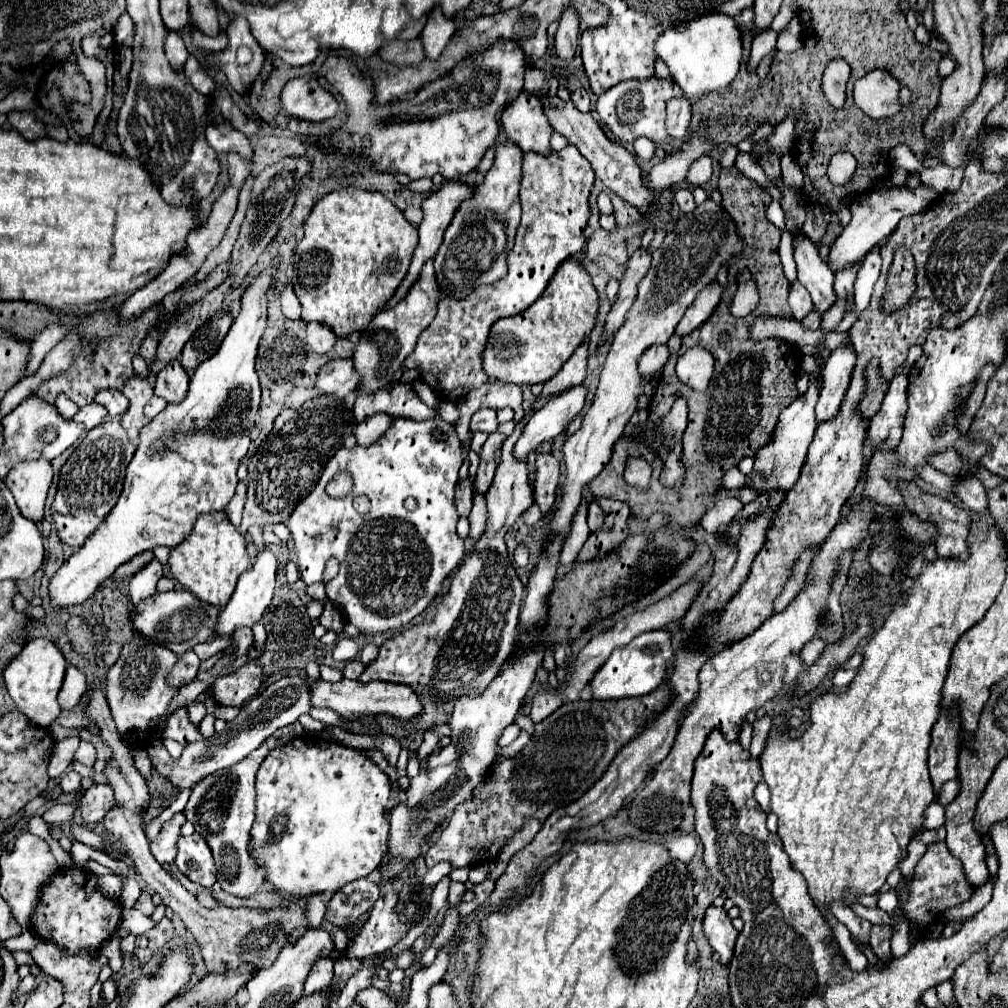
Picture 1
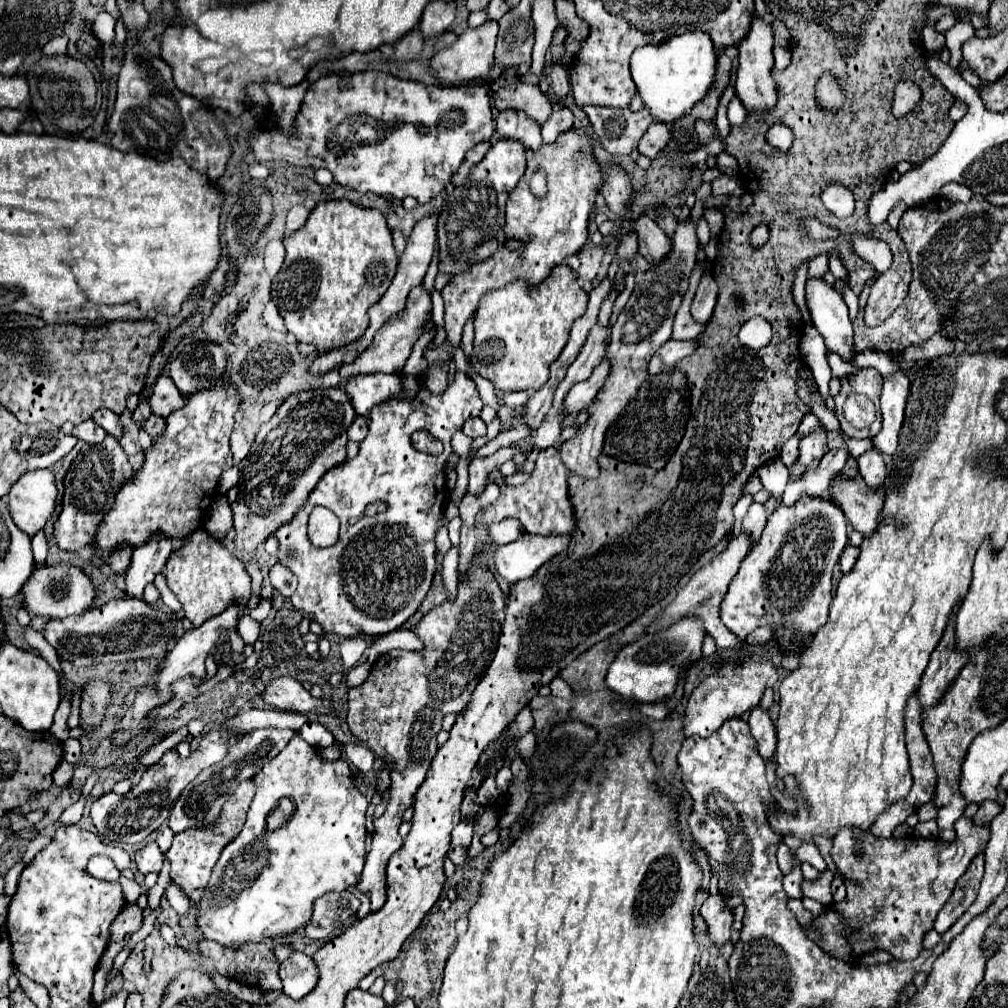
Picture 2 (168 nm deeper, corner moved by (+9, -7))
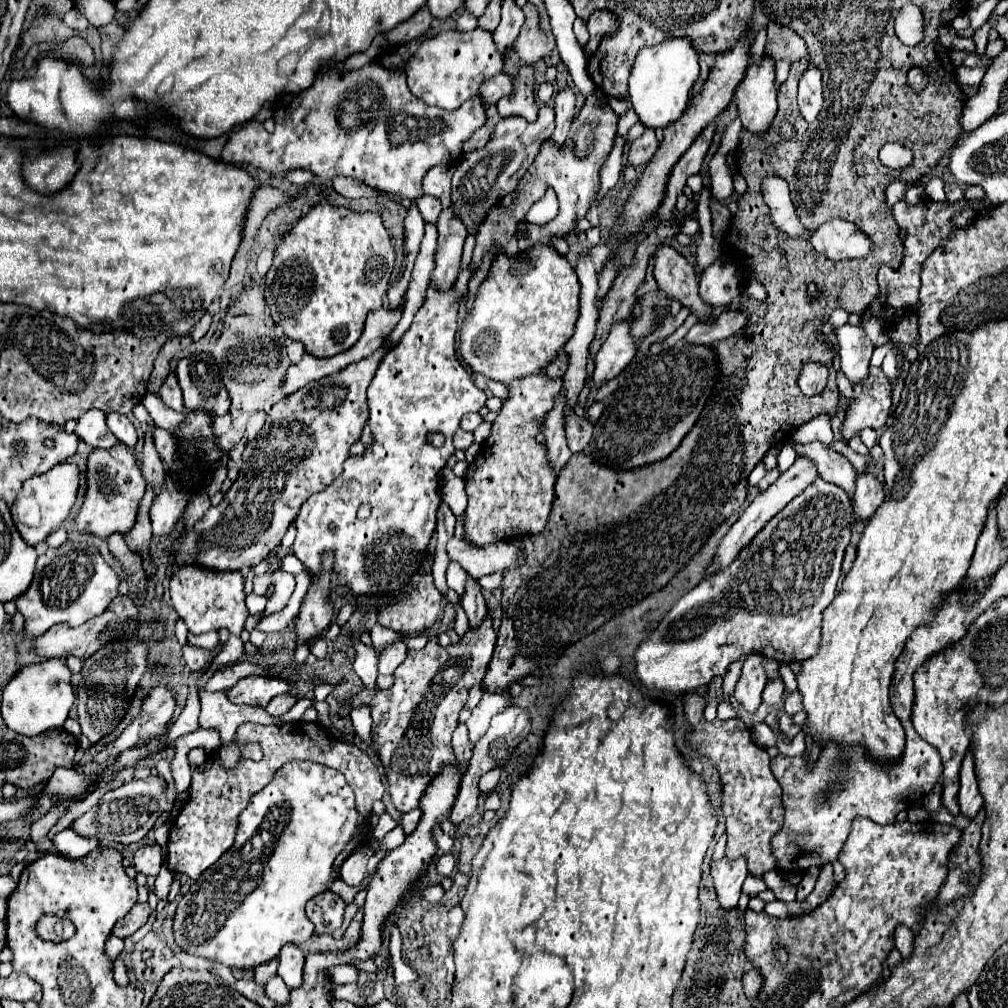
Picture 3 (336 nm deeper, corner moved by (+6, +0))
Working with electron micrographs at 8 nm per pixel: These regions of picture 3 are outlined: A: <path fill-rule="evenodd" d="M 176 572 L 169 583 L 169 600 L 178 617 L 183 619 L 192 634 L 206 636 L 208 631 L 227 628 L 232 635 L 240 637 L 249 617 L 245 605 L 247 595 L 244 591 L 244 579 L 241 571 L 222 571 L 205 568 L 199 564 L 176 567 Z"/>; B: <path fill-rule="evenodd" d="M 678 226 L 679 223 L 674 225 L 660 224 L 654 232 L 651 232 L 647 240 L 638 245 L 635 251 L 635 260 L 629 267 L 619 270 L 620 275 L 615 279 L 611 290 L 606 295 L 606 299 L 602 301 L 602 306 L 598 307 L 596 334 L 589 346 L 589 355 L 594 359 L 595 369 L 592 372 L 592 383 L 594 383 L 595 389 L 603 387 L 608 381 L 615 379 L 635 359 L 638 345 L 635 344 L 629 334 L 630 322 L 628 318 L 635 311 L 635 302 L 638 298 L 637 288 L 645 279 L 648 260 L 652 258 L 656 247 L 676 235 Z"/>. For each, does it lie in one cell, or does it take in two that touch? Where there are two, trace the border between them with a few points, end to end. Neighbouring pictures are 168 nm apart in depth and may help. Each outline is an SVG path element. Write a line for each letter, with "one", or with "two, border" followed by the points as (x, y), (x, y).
A: one
B: two, border (627, 320), (620, 320), (611, 327), (606, 339), (600, 345), (593, 358)

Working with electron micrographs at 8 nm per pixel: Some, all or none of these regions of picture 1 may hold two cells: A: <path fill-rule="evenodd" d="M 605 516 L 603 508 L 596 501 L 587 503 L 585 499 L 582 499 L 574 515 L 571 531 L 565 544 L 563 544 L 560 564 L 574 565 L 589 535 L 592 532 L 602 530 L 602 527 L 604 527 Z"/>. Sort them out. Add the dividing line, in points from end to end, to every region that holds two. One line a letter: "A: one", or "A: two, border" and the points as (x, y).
A: two, border (589, 503), (587, 506), (587, 524), (591, 532)

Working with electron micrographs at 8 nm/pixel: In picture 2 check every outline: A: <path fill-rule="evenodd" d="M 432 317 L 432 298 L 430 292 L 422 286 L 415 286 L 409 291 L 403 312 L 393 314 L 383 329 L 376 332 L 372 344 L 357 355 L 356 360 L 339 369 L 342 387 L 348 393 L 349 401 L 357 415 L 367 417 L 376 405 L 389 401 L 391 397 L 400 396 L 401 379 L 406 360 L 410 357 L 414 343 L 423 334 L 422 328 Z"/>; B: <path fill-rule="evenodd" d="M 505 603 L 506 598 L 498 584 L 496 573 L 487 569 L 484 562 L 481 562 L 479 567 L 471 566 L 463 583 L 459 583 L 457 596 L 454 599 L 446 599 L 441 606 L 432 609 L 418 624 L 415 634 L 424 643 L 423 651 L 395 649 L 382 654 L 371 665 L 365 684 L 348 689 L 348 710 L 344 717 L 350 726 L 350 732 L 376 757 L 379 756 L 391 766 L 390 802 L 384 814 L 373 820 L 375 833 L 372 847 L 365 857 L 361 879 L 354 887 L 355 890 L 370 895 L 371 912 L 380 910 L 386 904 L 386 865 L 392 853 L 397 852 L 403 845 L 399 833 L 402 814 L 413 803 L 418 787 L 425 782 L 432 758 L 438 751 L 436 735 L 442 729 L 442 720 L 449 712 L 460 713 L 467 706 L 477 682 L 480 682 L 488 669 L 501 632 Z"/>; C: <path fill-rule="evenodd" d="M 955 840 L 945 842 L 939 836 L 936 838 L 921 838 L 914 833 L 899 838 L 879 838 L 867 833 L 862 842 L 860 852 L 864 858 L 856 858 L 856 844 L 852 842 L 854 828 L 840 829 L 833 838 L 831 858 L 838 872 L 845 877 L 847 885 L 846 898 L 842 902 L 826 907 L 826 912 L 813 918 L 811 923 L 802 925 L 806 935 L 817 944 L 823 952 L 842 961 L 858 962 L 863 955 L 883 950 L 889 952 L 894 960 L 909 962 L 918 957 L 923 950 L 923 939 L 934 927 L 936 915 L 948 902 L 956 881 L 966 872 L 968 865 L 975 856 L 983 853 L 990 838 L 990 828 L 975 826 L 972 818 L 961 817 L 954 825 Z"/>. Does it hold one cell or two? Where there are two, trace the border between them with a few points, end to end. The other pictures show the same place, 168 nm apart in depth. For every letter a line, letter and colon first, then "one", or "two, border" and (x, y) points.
A: two, border (399, 374), (386, 372), (358, 373), (342, 382)
B: one
C: one

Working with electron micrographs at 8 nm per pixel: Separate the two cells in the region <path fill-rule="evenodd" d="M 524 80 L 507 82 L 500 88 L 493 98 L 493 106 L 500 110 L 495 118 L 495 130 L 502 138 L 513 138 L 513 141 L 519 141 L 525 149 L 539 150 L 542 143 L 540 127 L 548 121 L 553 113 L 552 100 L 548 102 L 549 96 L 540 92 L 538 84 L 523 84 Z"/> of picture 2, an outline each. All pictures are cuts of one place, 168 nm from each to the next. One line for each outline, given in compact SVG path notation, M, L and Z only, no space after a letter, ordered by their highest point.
M524 80L507 82L504 87L500 88L493 98L493 106L500 111L518 110L524 111L532 117L538 125L543 125L548 121L553 113L552 100L548 102L549 96L540 92L538 84L523 84Z
M518 110L500 111L495 118L495 130L502 138L513 138L525 149L539 150L542 143L538 122L533 121L528 113Z

